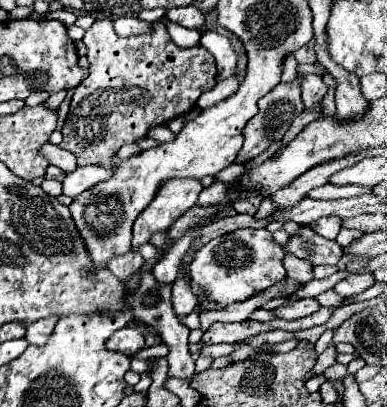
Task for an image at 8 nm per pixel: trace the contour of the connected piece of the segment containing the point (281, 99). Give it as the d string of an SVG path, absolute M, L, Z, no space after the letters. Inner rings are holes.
M296 75L294 81L290 83L280 83L276 85L270 93L266 93L260 101L258 101L258 115L252 117L252 121L248 121L248 125L244 127L244 147L240 151L240 157L236 157L236 163L244 163L248 159L254 159L258 157L272 141L276 139L282 139L284 133L290 129L292 121L296 119L296 115L302 113L302 109L298 111L298 105L302 107L302 101L300 101L300 79L302 75Z

